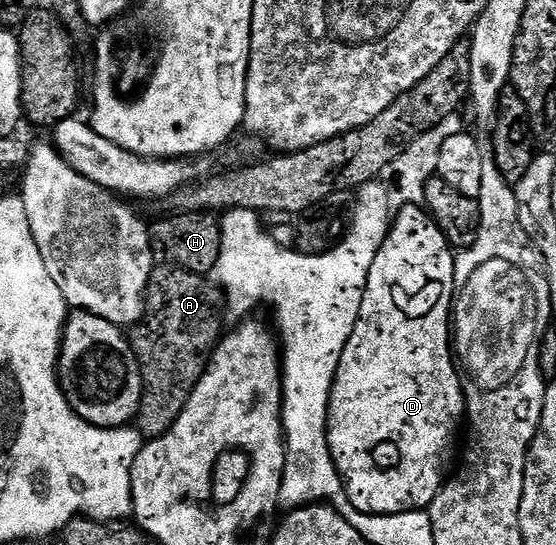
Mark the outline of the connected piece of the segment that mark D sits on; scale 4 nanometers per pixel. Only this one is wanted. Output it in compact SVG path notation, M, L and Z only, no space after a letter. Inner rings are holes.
M415 204L403 205L395 213L388 229L388 237L382 242L374 262L370 266L370 274L366 282L366 290L362 298L362 310L358 314L358 322L354 326L354 334L346 342L340 355L336 377L330 390L328 403L328 445L334 458L334 466L344 483L346 494L357 510L371 516L393 516L399 512L418 512L427 509L428 505L441 490L440 463L444 460L444 451L456 432L456 419L465 415L464 391L460 385L460 374L456 371L454 348L450 343L450 313L454 307L456 292L456 258L454 249L442 230L423 207Z

